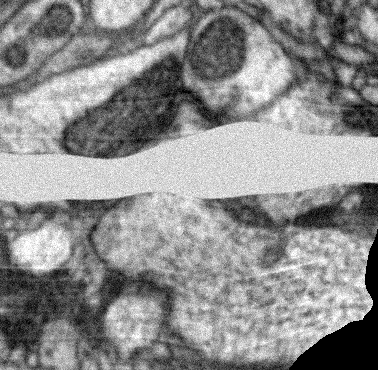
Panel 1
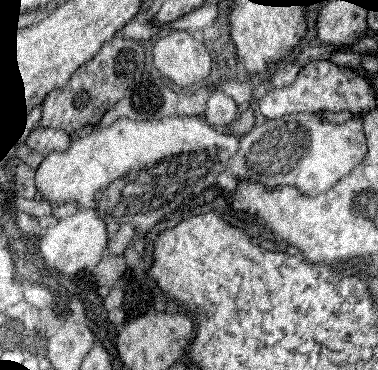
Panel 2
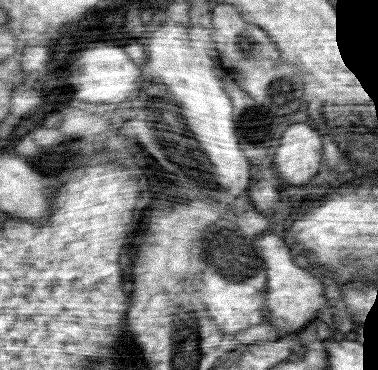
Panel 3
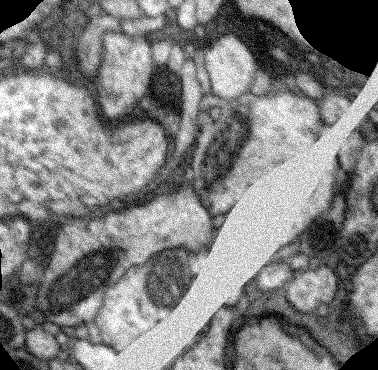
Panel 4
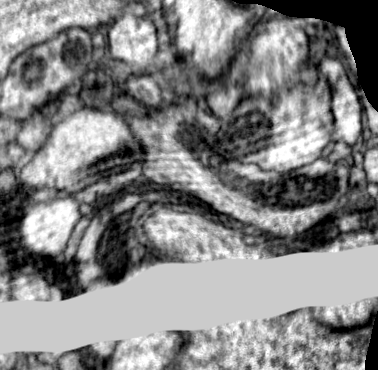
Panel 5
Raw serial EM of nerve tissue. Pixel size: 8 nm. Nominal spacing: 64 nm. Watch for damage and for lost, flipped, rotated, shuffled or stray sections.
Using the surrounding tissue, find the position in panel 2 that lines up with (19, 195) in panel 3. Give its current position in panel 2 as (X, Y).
(167, 332)

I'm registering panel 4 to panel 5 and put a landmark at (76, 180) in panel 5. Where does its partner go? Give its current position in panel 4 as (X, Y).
(241, 118)

